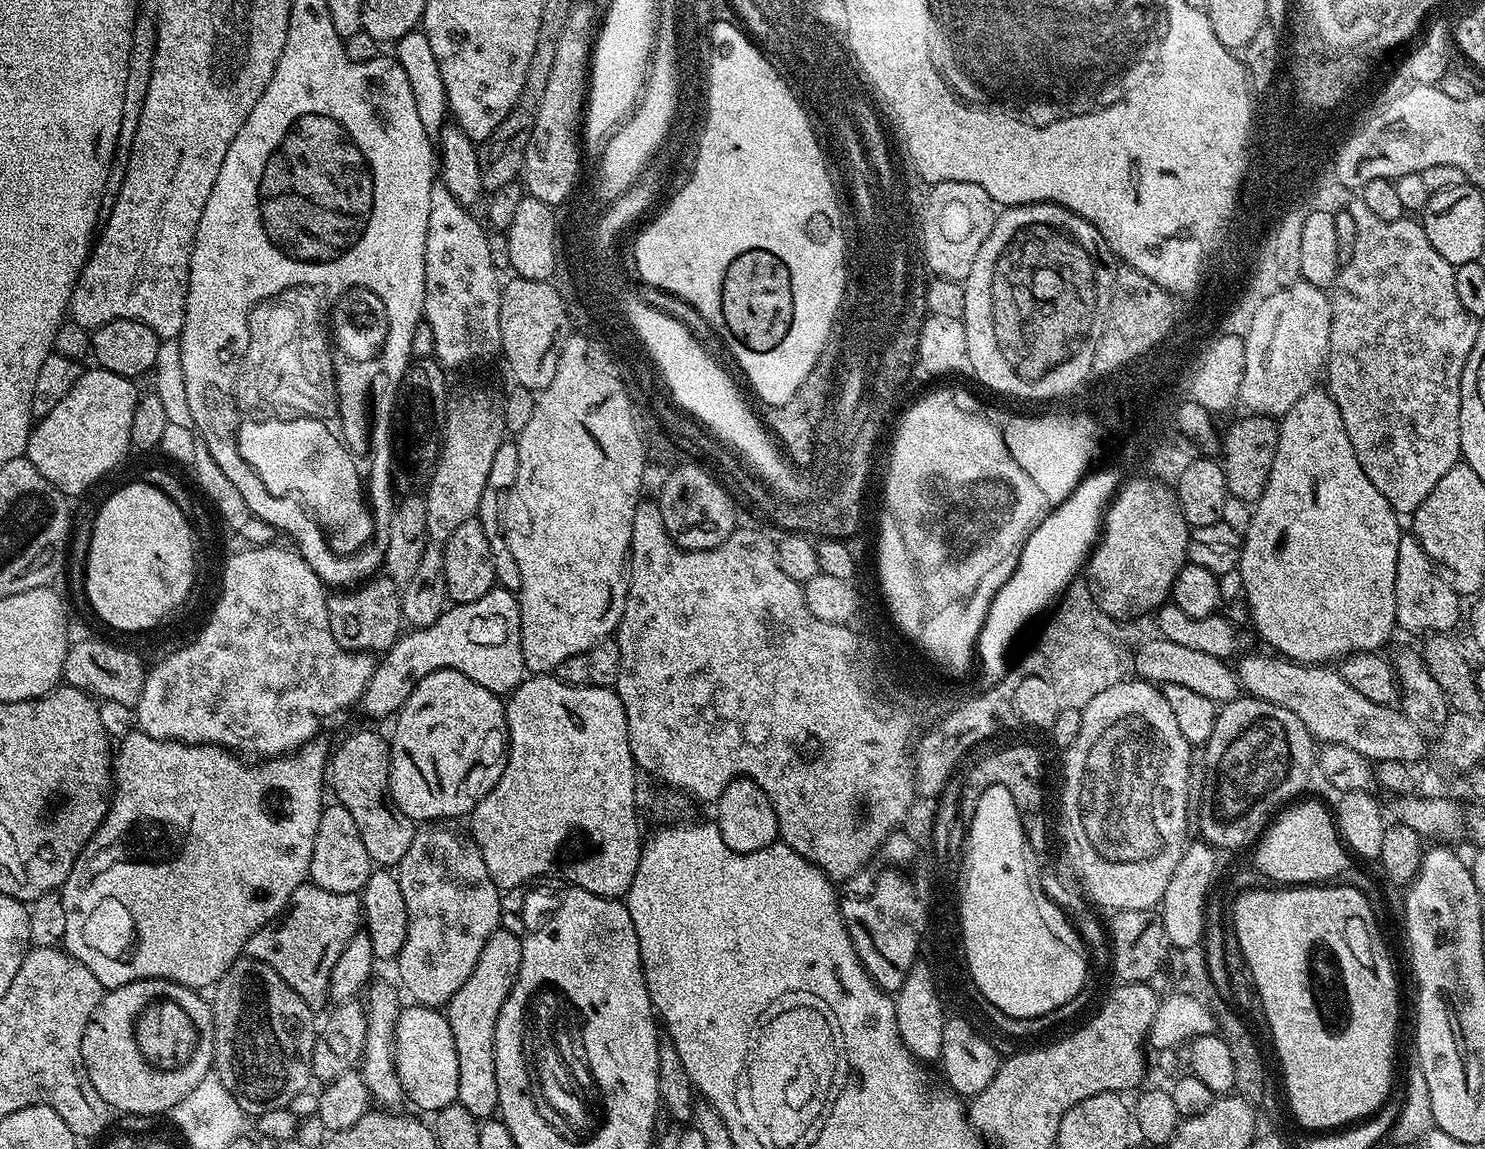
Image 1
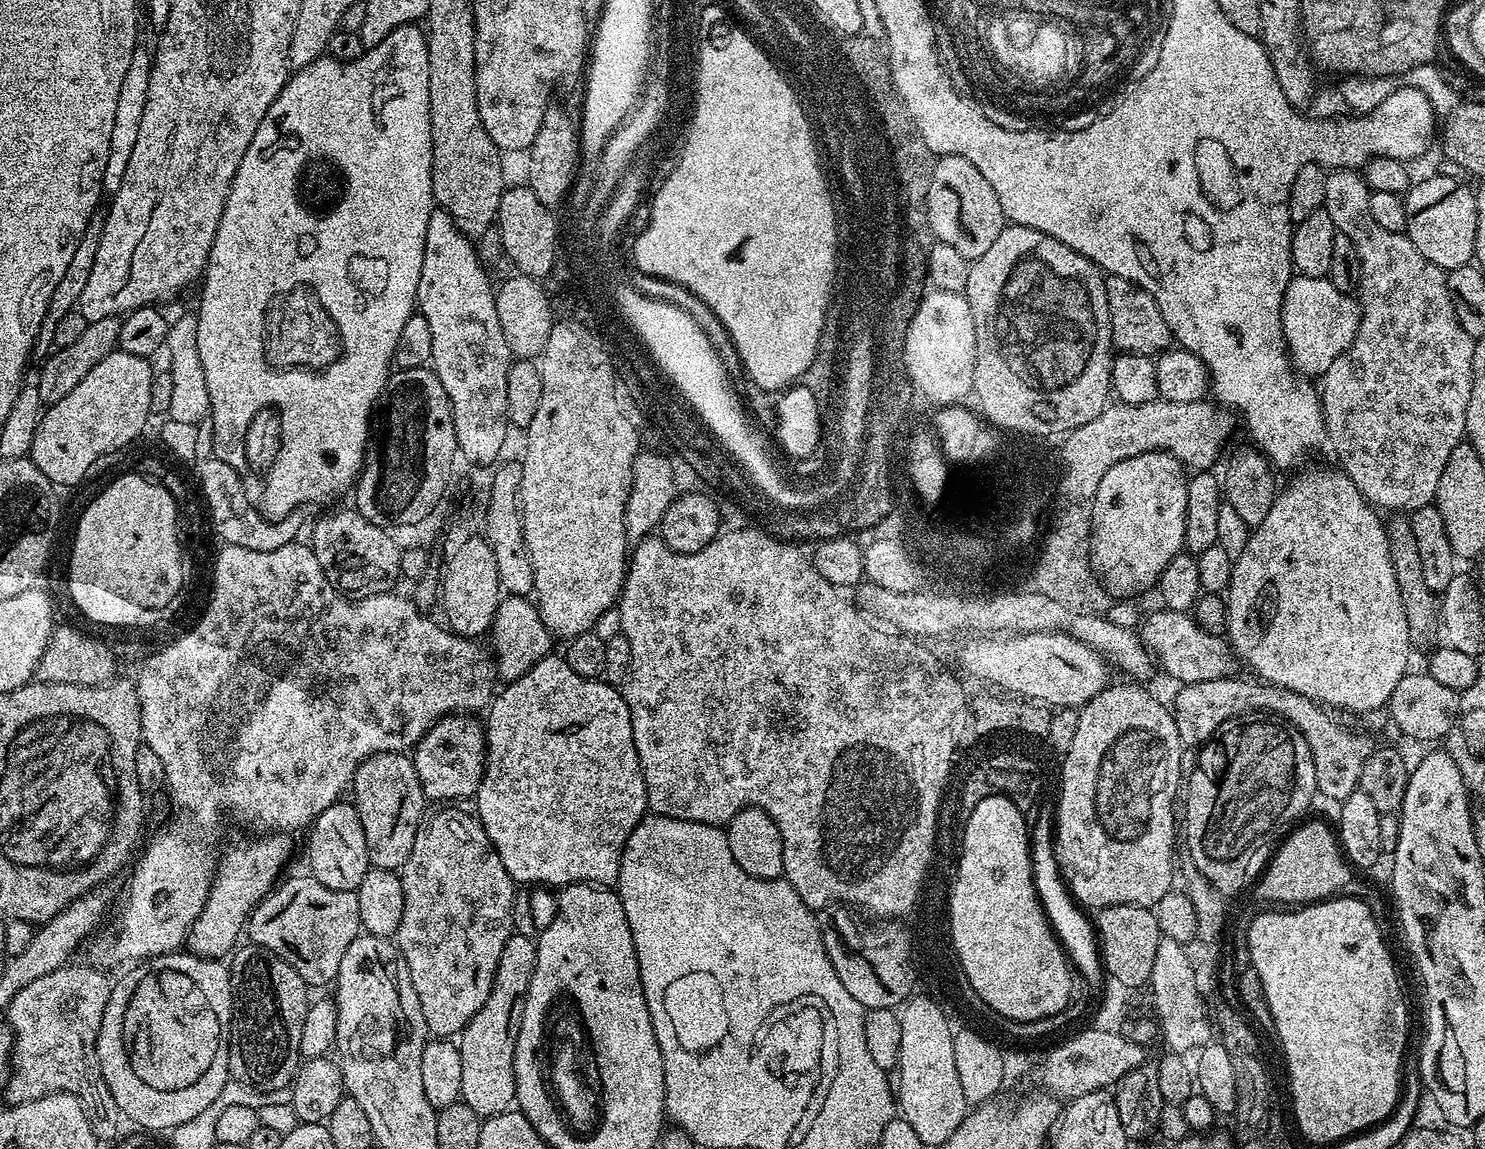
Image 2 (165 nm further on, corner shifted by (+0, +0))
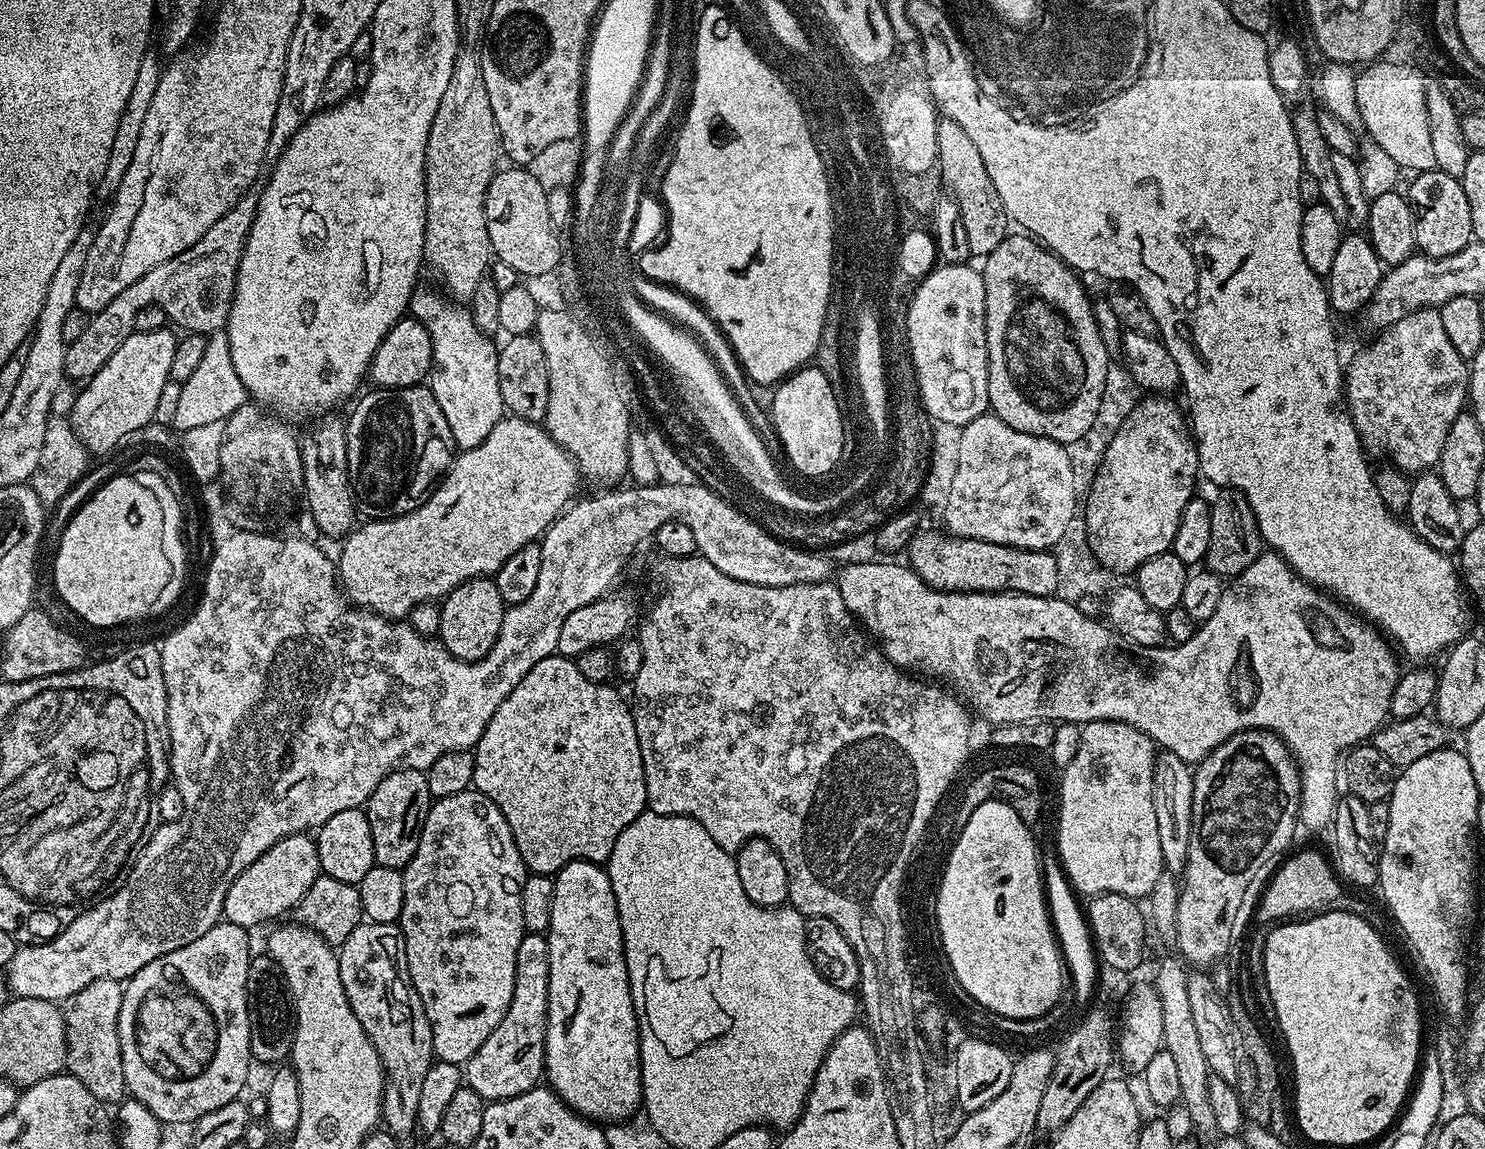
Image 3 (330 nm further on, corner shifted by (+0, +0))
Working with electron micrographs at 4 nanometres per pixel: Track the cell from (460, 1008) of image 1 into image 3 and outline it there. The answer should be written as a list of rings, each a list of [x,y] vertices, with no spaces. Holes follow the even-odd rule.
[[[528,932],[518,946],[518,966],[514,970],[514,998],[510,1010],[490,1030],[490,1038],[474,1050],[462,1076],[467,1087],[475,1090],[486,1102],[509,1100],[537,1087],[544,1076],[544,1047],[550,994],[550,946],[547,935]]]

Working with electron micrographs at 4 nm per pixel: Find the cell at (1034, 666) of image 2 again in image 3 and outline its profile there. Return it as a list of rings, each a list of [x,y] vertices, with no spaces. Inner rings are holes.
[[[1271,550],[1261,551],[1257,560],[1250,562],[1250,566],[1246,566],[1240,576],[1231,577],[1222,594],[1222,602],[1218,602],[1218,610],[1210,614],[1206,623],[1197,627],[1190,642],[1157,647],[1138,645],[1120,636],[1107,623],[1099,624],[1101,621],[1097,617],[1082,614],[1070,600],[1062,600],[1056,596],[1027,596],[1021,592],[939,592],[937,588],[922,582],[922,578],[918,578],[918,574],[913,572],[911,567],[901,564],[848,564],[841,570],[840,580],[838,579],[842,602],[846,602],[857,621],[878,641],[878,647],[884,657],[897,668],[911,670],[916,674],[920,674],[920,671],[933,672],[933,677],[950,678],[962,690],[962,694],[967,694],[970,703],[976,704],[978,711],[985,712],[986,718],[1024,720],[1025,714],[1040,714],[1053,722],[1081,726],[1095,720],[1117,720],[1129,724],[1146,733],[1163,751],[1173,752],[1189,766],[1195,766],[1205,760],[1219,744],[1226,742],[1234,734],[1251,728],[1265,728],[1283,740],[1300,767],[1298,820],[1303,827],[1305,824],[1308,828],[1327,829],[1331,825],[1338,799],[1338,765],[1345,753],[1375,736],[1376,731],[1389,719],[1390,698],[1402,675],[1402,667],[1400,668],[1399,662],[1396,661],[1397,653],[1393,645],[1373,625],[1361,619],[1355,611],[1341,606],[1331,595],[1313,588],[1298,576],[1278,553]]]

